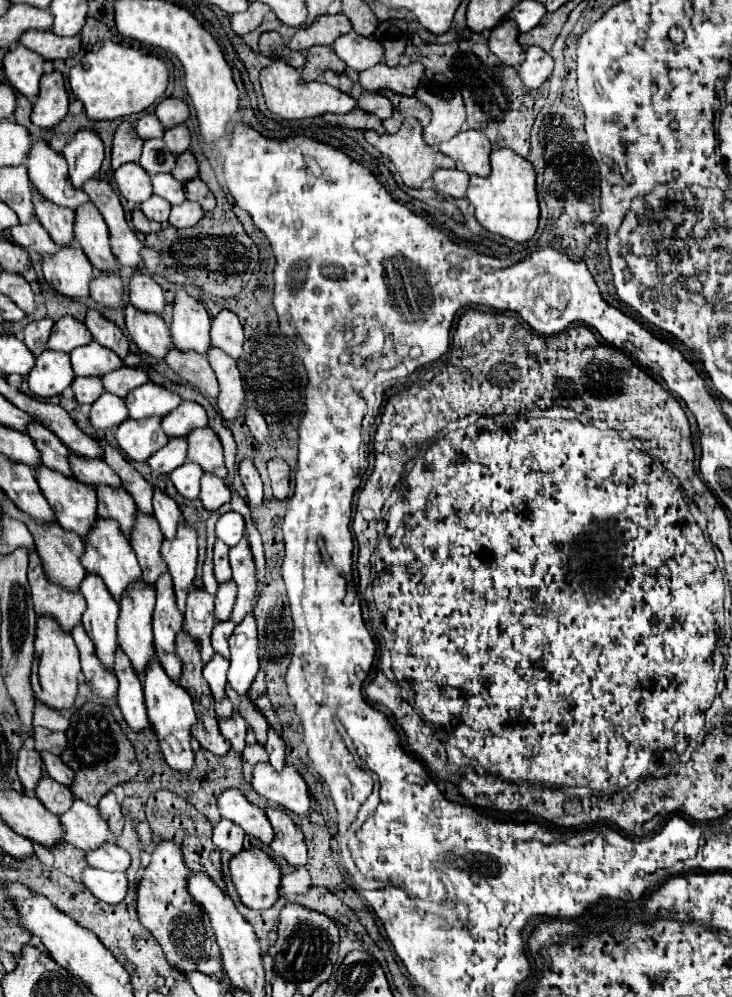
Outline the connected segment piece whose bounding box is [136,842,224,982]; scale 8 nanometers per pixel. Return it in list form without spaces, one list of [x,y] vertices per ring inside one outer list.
[[[160,842],[152,852],[152,862],[144,868],[144,876],[140,880],[136,912],[144,928],[152,932],[152,936],[160,942],[166,960],[180,972],[202,972],[206,976],[216,976],[216,980],[224,980],[222,956],[216,944],[214,928],[210,924],[208,914],[198,908],[188,892],[188,878],[192,870],[186,866],[182,850],[172,842]]]

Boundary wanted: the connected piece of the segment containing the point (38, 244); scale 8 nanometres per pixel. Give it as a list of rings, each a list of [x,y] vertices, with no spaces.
[[[32,218],[26,224],[16,224],[14,228],[10,228],[10,234],[18,246],[22,246],[26,250],[34,250],[40,256],[42,254],[54,254],[58,248],[38,218]]]

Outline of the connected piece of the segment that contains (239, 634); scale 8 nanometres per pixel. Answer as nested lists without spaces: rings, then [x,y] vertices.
[[[252,612],[234,628],[230,652],[228,682],[238,694],[246,694],[258,672],[258,632]]]

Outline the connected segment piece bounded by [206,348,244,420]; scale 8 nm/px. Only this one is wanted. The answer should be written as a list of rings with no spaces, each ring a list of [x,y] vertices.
[[[210,348],[206,356],[208,356],[208,362],[220,382],[220,394],[218,394],[220,414],[226,420],[234,420],[238,416],[240,408],[244,406],[242,378],[236,368],[236,360],[218,348]]]

